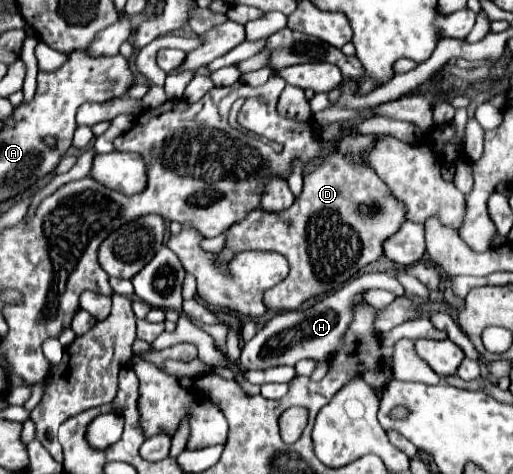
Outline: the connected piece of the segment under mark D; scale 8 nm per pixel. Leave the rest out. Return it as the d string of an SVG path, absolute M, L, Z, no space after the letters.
M374 134L344 136L340 140L338 152L324 158L324 162L314 172L304 176L304 190L286 212L268 214L256 208L242 222L234 224L226 232L228 240L226 240L226 248L218 254L220 260L226 260L230 252L242 252L242 250L270 250L282 254L288 260L290 274L280 284L270 288L270 292L266 292L266 306L270 310L278 310L278 312L298 310L302 302L306 302L308 298L338 288L354 274L358 274L360 268L364 268L370 262L376 262L384 254L382 244L390 236L394 236L394 232L398 232L398 228L406 222L406 206L390 194L390 188L376 176L374 170L366 168L360 162L362 158L358 154L366 152L366 148L370 148L374 140L376 140Z

